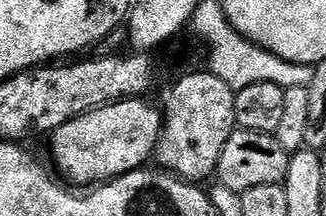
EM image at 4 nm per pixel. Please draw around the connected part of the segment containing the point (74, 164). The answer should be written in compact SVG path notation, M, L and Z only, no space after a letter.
M129 99L99 105L88 113L70 119L50 137L52 153L56 156L55 168L69 182L80 187L106 183L123 173L145 168L151 157L153 160L160 144L160 135L164 132L164 118L157 106L156 109L148 99Z

